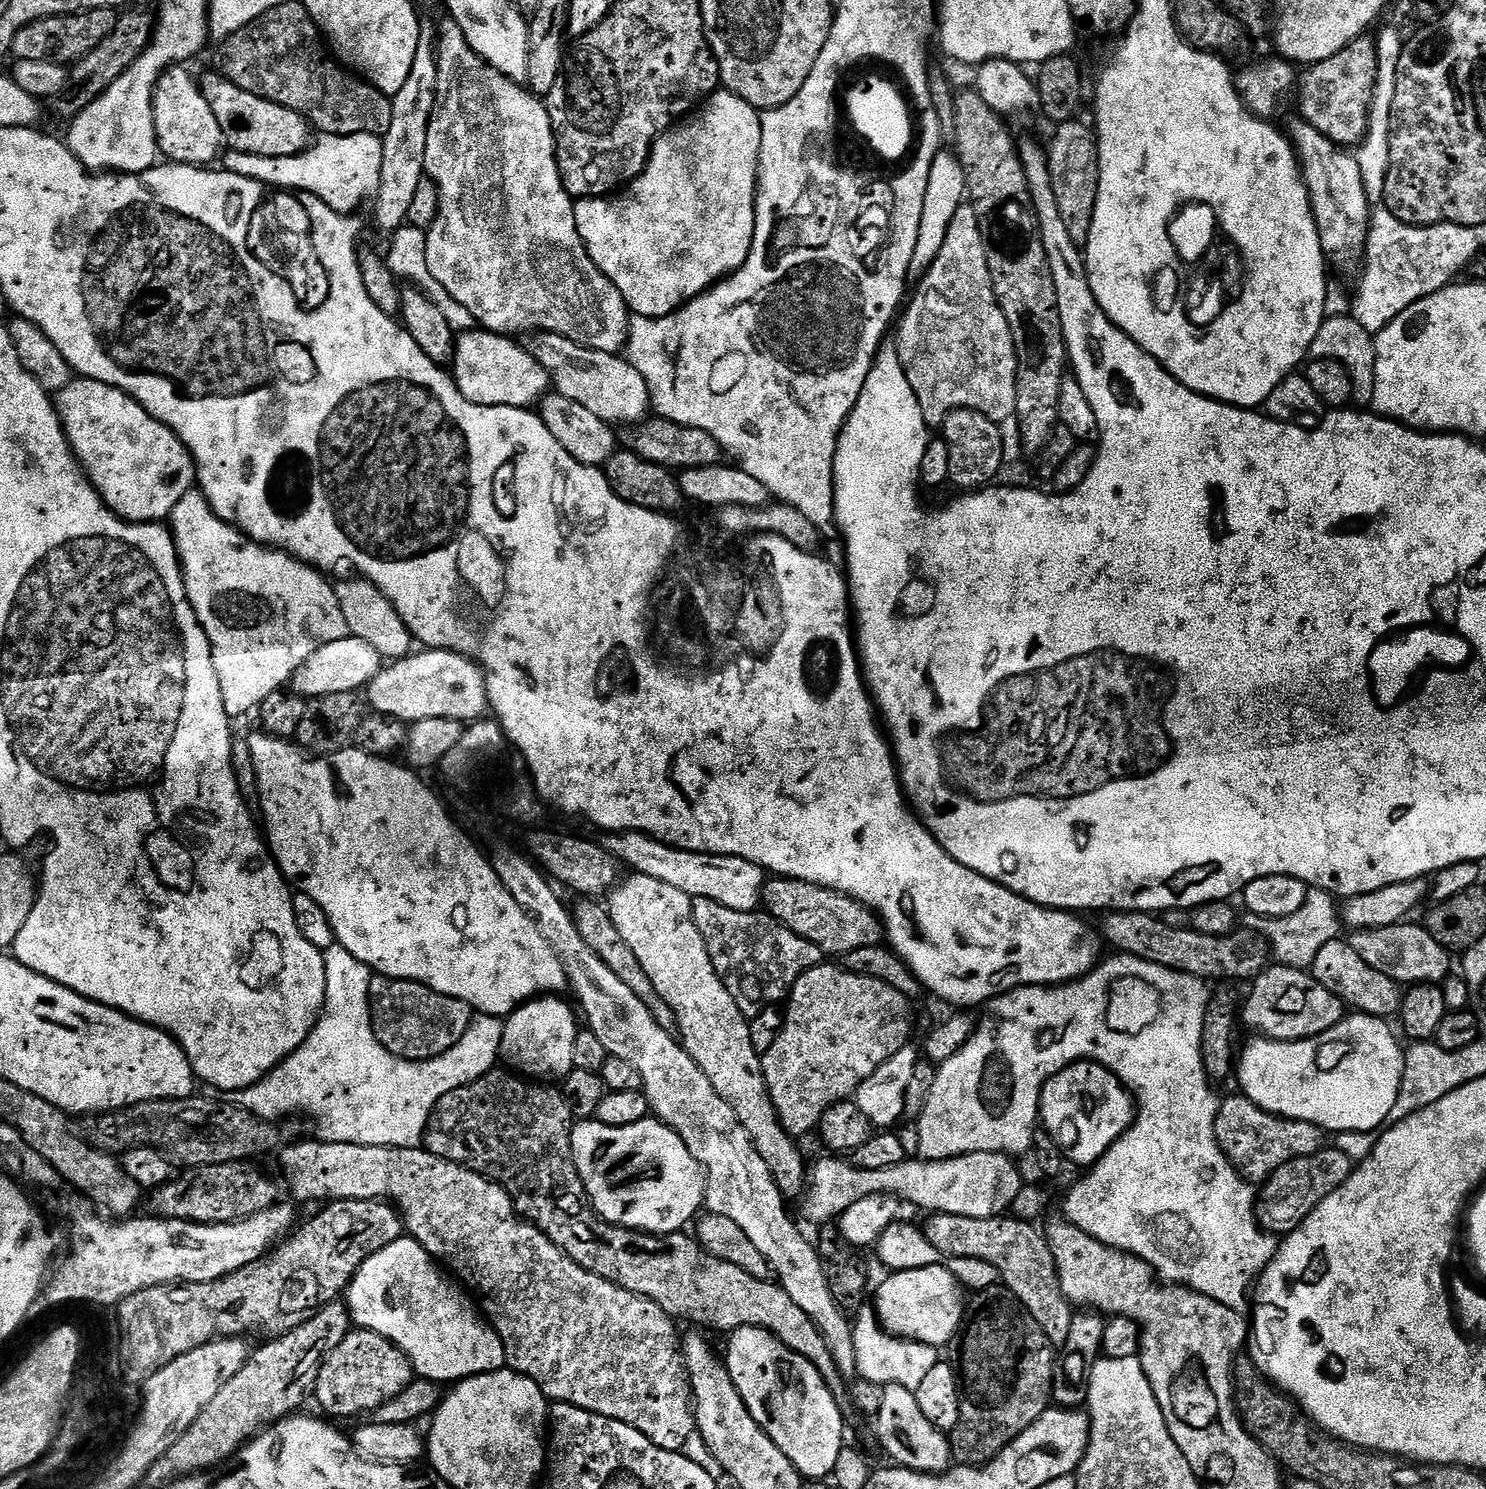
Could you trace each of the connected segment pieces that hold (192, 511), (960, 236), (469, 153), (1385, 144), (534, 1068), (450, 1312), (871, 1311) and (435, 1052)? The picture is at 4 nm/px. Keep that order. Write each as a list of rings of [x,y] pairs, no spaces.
[[[190,491],[178,506],[174,506],[170,531],[176,542],[176,555],[182,561],[188,601],[212,647],[214,670],[222,690],[222,706],[226,706],[229,718],[244,716],[251,708],[252,711],[259,709],[270,694],[291,685],[292,675],[314,655],[317,648],[349,636],[336,589],[320,577],[323,575],[317,569],[283,550],[249,542],[239,528],[216,516],[203,492]]]
[[[963,203],[949,226],[942,250],[923,279],[915,285],[916,297],[907,301],[906,311],[903,313],[905,316],[898,322],[900,333],[894,337],[896,353],[904,367],[906,378],[916,392],[918,406],[922,406],[924,421],[932,430],[939,429],[944,419],[960,408],[980,412],[997,422],[1011,421],[1016,415],[1020,359],[1016,357],[1010,322],[1006,322],[1006,314],[1002,314],[1002,306],[992,285],[984,234],[985,229],[980,227],[976,209],[971,203]]]
[[[445,18],[438,24],[438,82],[436,83],[436,105],[430,118],[430,126],[426,134],[426,166],[427,179],[436,183],[440,190],[440,209],[438,218],[427,229],[428,242],[426,244],[426,260],[430,265],[430,274],[442,282],[446,294],[450,294],[453,305],[465,308],[479,327],[485,332],[494,332],[498,336],[519,337],[519,332],[539,334],[553,332],[559,336],[570,338],[584,348],[593,348],[599,352],[625,351],[628,342],[628,326],[630,323],[630,309],[622,294],[598,270],[598,266],[588,257],[586,246],[576,229],[573,197],[564,189],[564,180],[560,177],[560,163],[556,161],[556,135],[552,129],[552,119],[548,113],[549,105],[543,99],[537,98],[521,86],[517,81],[506,78],[498,70],[494,70],[468,45],[462,30],[451,18]]]
[[[1384,26],[1380,36],[1375,39],[1378,54],[1378,78],[1372,99],[1372,109],[1368,115],[1368,134],[1360,141],[1354,155],[1358,166],[1362,170],[1362,186],[1366,188],[1368,203],[1376,206],[1384,199],[1386,174],[1390,166],[1390,134],[1392,133],[1392,107],[1394,106],[1394,90],[1396,89],[1396,75],[1398,74],[1398,58],[1402,58],[1405,42],[1398,38],[1398,30],[1391,26]]]
[[[564,998],[529,1000],[504,1020],[500,1060],[508,1063],[509,1065],[505,1065],[509,1069],[528,1078],[544,1078],[540,1076],[563,1078],[572,1073],[574,1038],[578,1031],[577,1013],[571,1003],[568,1005],[566,1001],[560,999]]]
[[[401,1238],[398,1242],[390,1242],[390,1246],[366,1258],[348,1284],[346,1303],[353,1325],[366,1332],[382,1334],[382,1338],[399,1346],[408,1355],[413,1373],[425,1380],[459,1382],[470,1376],[482,1376],[485,1372],[501,1371],[506,1357],[500,1335],[478,1311],[473,1297],[463,1287],[455,1288],[446,1277],[440,1276],[439,1270],[437,1261],[417,1240]]]
[[[865,1306],[855,1313],[852,1326],[854,1338],[854,1354],[856,1355],[856,1370],[861,1380],[869,1380],[875,1384],[897,1384],[916,1389],[926,1378],[926,1373],[938,1362],[937,1349],[917,1341],[899,1339],[885,1332],[880,1325],[880,1319],[875,1307]]]
[[[373,975],[366,993],[372,1011],[372,1029],[390,1054],[403,1060],[432,1060],[450,1050],[472,1025],[474,1010],[458,998],[450,998],[430,990],[413,980],[395,980]]]

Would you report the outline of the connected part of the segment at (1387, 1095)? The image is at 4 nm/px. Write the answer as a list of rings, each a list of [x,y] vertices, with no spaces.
[[[1348,1014],[1338,1026],[1309,1040],[1270,1040],[1252,1038],[1238,1056],[1239,1091],[1262,1110],[1275,1116],[1305,1120],[1332,1134],[1374,1132],[1388,1124],[1390,1110],[1398,1102],[1404,1069],[1404,1048],[1396,1041],[1387,1019],[1379,1016]]]

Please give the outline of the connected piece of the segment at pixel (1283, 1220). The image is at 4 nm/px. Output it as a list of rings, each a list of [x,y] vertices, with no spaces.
[[[1325,1146],[1318,1154],[1310,1154],[1302,1158],[1294,1158],[1294,1162],[1286,1162],[1286,1166],[1278,1166],[1269,1180],[1259,1185],[1256,1197],[1256,1221],[1265,1232],[1283,1238],[1294,1231],[1346,1178],[1350,1178],[1354,1162],[1342,1154],[1335,1146]]]

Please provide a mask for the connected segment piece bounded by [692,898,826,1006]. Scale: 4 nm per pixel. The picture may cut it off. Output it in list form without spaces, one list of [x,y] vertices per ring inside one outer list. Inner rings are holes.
[[[695,898],[692,901],[692,913],[694,922],[706,942],[716,973],[728,985],[728,991],[741,1001],[753,1000],[756,1006],[779,1005],[787,1001],[798,977],[806,970],[816,968],[825,959],[826,953],[817,944],[794,934],[789,928],[773,920],[771,916],[761,914],[759,911],[739,912],[730,910],[713,900]]]

